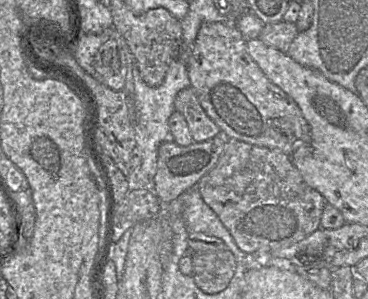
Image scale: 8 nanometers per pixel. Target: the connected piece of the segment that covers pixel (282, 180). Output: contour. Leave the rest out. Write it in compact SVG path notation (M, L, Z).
M229 139L216 166L200 179L196 187L205 203L228 229L239 249L249 255L271 253L309 236L321 227L321 216L328 204L317 190L305 182L293 165L290 155L279 149L261 147L237 139Z

